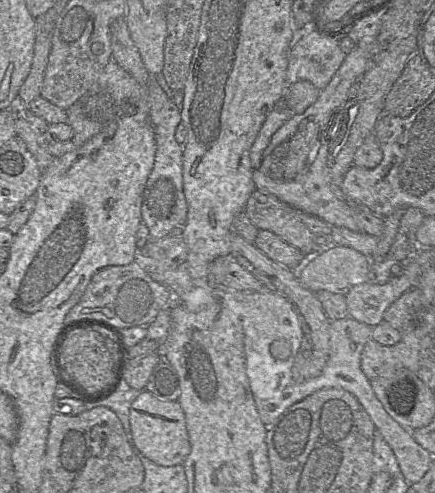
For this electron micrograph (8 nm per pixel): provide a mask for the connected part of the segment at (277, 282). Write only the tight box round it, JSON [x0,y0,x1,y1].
[230,231,330,383]

